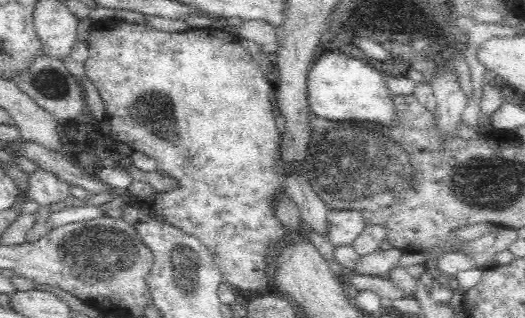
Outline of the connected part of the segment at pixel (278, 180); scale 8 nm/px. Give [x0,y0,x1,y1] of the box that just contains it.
[83,18,290,291]

